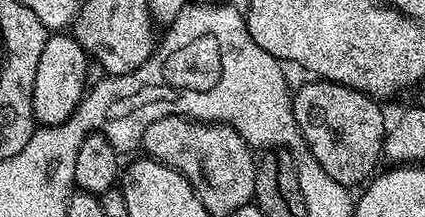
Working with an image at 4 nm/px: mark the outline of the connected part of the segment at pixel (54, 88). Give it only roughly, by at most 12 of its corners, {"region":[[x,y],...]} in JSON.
{"region":[[73,33],[47,37],[32,90],[38,126],[62,124],[88,89]]}

